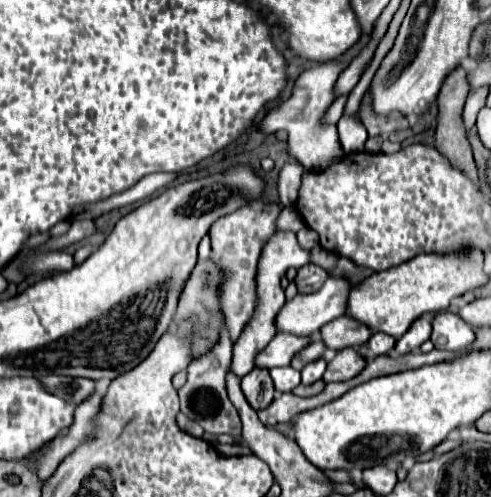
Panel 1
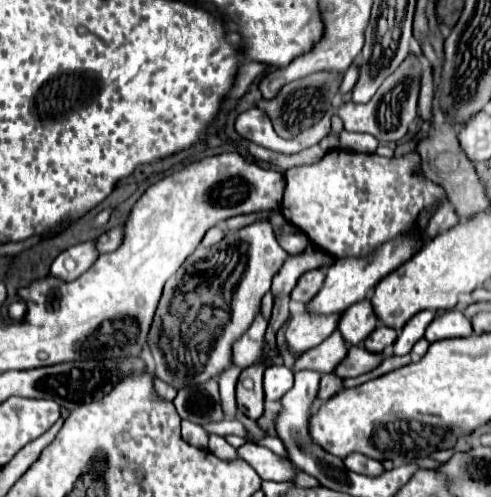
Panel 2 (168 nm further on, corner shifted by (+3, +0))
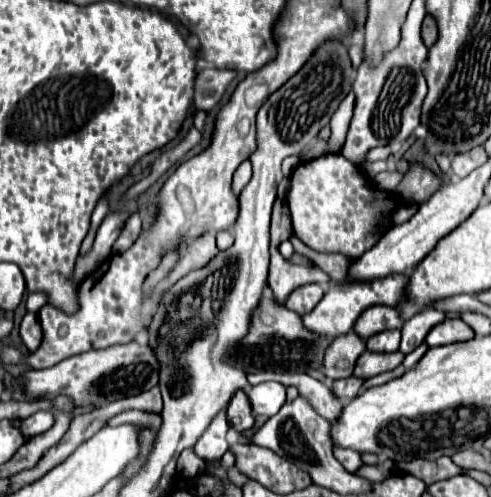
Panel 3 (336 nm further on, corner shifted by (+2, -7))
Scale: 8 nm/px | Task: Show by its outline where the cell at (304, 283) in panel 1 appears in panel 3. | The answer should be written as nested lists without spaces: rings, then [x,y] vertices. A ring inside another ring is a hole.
[[[304,284],[302,288],[296,288],[290,298],[286,300],[286,308],[290,308],[296,314],[310,312],[324,296],[324,288],[320,284]]]

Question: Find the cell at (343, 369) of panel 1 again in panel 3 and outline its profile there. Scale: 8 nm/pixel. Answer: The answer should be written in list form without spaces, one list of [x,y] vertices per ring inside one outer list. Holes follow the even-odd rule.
[[[366,350],[366,352],[356,360],[354,376],[356,376],[356,378],[372,378],[372,376],[376,376],[376,374],[390,372],[390,370],[394,370],[402,360],[404,360],[404,354],[402,354],[402,352],[374,354],[374,352],[368,352],[368,350]]]

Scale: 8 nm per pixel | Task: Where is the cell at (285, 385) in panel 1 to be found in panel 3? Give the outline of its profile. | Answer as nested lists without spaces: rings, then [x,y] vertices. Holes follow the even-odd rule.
[[[262,382],[248,390],[254,414],[274,416],[286,402],[286,386],[280,382]]]

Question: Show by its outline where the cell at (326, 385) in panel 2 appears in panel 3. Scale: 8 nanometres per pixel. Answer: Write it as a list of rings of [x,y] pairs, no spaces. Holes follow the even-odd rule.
[[[354,376],[344,378],[344,380],[334,380],[334,382],[332,382],[332,392],[334,392],[336,398],[342,398],[342,402],[348,402],[348,400],[352,400],[352,398],[356,396],[356,392],[358,392],[360,386],[362,386],[362,382],[364,382],[364,380],[354,378]]]

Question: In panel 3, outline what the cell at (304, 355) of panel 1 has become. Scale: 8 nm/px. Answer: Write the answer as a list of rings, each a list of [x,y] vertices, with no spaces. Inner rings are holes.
[[[348,332],[346,336],[334,338],[324,354],[324,362],[322,362],[324,376],[330,380],[352,376],[354,362],[358,360],[358,356],[364,350],[366,350],[364,340],[354,332]]]

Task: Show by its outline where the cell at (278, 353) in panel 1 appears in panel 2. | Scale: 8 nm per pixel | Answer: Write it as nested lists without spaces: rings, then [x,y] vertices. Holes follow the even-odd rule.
[[[292,301],[289,308],[293,313],[290,313],[291,319],[285,331],[285,339],[297,353],[305,353],[311,347],[317,347],[321,341],[325,341],[337,329],[341,319],[339,313],[337,315],[307,313],[305,305]]]

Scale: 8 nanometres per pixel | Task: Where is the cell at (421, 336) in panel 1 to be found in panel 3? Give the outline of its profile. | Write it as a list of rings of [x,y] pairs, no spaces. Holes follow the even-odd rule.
[[[428,308],[426,312],[420,312],[418,316],[410,318],[410,320],[402,326],[402,344],[400,344],[400,350],[402,350],[404,354],[410,354],[412,350],[416,350],[416,348],[424,342],[426,334],[428,334],[436,324],[440,324],[444,318],[446,318],[446,314],[440,312],[440,310],[436,310],[436,308]]]

